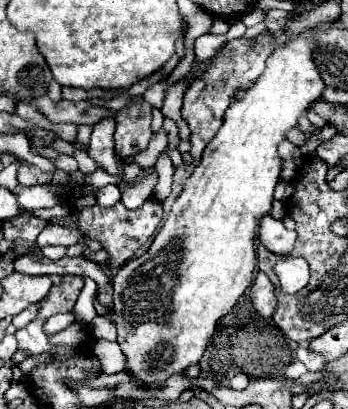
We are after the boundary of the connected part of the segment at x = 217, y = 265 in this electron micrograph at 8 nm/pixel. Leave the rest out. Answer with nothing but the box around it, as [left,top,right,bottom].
[114,24,332,388]

